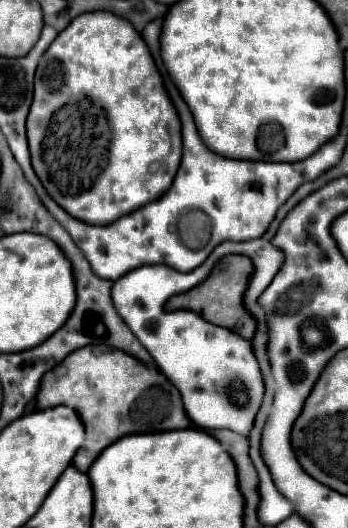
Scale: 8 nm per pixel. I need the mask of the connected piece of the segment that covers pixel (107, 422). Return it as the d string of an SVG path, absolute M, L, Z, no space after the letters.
M89 345L77 349L49 373L45 373L37 391L37 409L57 405L73 407L85 425L87 441L73 457L73 467L77 467L81 473L85 473L95 457L119 437L131 433L185 429L191 423L183 409L177 387L165 379L163 373L107 345Z

